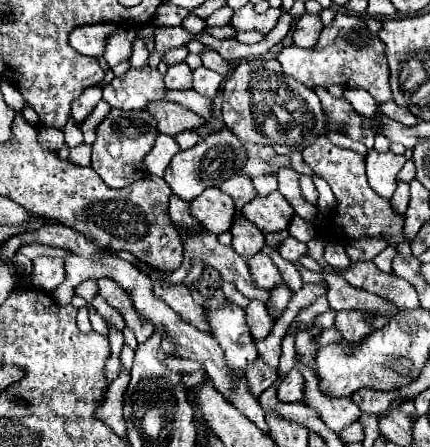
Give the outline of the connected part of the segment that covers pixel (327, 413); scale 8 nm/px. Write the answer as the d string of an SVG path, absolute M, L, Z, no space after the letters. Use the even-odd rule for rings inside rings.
M296 360L296 368L302 372L304 380L306 380L306 396L304 402L310 404L314 410L318 410L320 418L326 422L328 428L346 428L352 422L356 422L360 418L360 408L354 404L352 398L348 396L340 396L340 398L328 398L320 392L320 388L316 386L316 378L314 374L302 366Z

